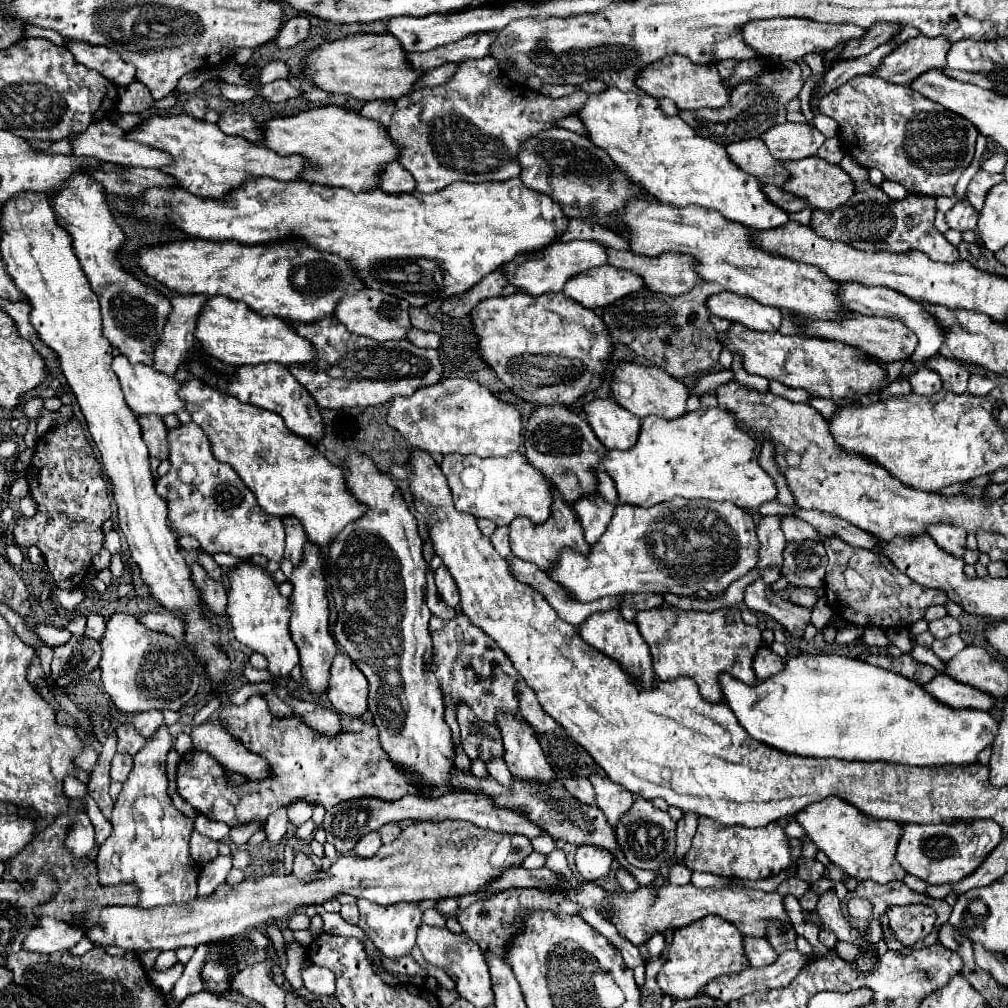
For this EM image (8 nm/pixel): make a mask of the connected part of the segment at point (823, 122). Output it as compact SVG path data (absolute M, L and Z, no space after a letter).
M817 114L815 116L815 122L813 122L823 134L825 138L833 138L835 136L835 130L837 130L837 122L833 118L827 118L825 114Z

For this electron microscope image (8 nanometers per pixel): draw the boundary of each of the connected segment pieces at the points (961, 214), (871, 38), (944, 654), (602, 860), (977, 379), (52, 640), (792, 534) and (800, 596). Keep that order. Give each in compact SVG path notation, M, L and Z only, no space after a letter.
M961 200L957 202L947 214L945 220L949 224L949 228L965 232L965 230L977 230L977 210L967 202Z
M877 22L875 26L867 28L867 34L863 34L863 38L859 38L855 42L847 42L847 46L839 54L839 58L857 58L857 56L869 54L879 44L889 42L891 34L895 34L895 30L901 30L899 22Z
M949 636L949 638L945 638L945 640L935 640L933 644L931 644L931 650L935 652L935 656L939 656L943 662L947 662L947 660L951 660L957 652L961 652L965 648L965 642L961 640L961 636Z
M579 846L575 860L577 860L577 872L585 880L597 880L603 878L603 874L609 874L613 854L599 846Z
M973 374L973 376L969 378L969 390L967 390L967 392L973 394L973 396L985 396L985 394L989 394L993 388L995 388L995 384L993 384L989 378Z
M37 624L37 626L33 628L33 632L37 634L37 638L39 638L43 644L47 644L47 646L51 646L51 648L55 648L55 646L59 646L59 644L63 644L63 642L67 642L67 640L71 638L71 634L69 634L67 630L55 628L55 626L51 626L51 624Z
M783 516L781 518L781 530L789 542L801 542L809 538L821 538L813 526L807 526L807 522L795 518L795 516Z
M793 588L791 596L789 596L789 600L791 600L793 604L805 606L805 608L813 608L815 602L817 602L817 598L819 598L819 596L815 594L813 588Z

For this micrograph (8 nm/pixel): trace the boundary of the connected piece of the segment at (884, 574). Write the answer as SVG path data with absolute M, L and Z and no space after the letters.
M825 538L827 550L827 578L825 600L833 614L855 626L885 626L905 628L925 616L925 610L933 604L945 604L949 598L939 588L923 588L909 576L901 574L887 558L873 550L859 550L847 546L839 538Z

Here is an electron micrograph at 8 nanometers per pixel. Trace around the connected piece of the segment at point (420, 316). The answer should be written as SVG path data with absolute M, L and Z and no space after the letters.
M411 306L411 324L413 328L425 330L425 332L441 332L441 322L431 318L425 308L413 308Z

